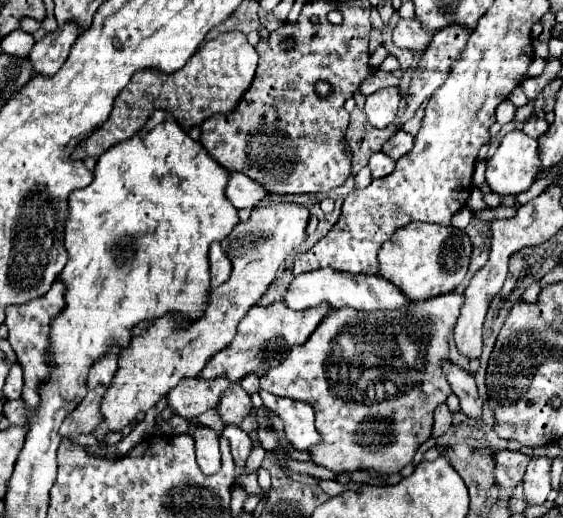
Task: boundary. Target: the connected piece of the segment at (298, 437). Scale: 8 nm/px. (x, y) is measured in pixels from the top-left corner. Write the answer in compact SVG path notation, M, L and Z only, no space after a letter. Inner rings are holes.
M259 390L259 396L263 398L263 404L283 420L285 434L297 450L307 450L321 442L321 434L315 430L315 412L307 402L281 398L267 390Z

